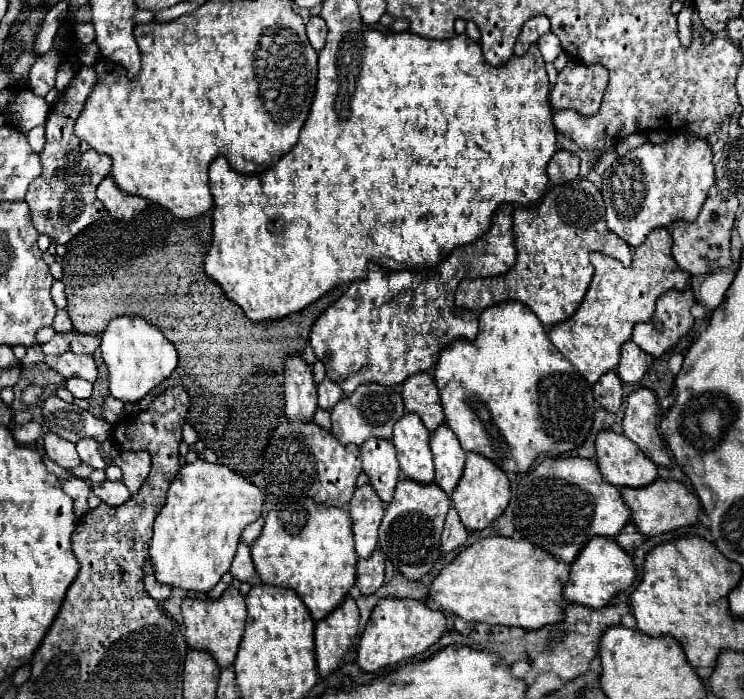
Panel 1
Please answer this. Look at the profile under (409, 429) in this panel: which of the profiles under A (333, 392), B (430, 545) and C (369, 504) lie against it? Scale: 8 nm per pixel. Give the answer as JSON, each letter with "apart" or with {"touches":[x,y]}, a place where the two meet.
{"A":"apart","B":{"touches":[416,481]},"C":"apart"}

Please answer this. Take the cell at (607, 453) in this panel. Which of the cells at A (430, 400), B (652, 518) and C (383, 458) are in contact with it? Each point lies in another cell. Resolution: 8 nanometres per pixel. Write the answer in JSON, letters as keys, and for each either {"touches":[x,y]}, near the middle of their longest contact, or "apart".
{"A":"apart","B":{"touches":[638,486]},"C":"apart"}

